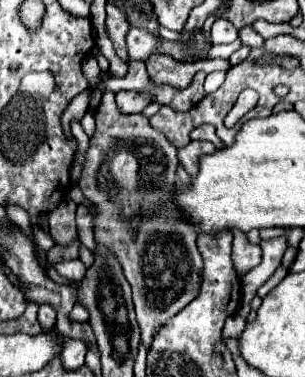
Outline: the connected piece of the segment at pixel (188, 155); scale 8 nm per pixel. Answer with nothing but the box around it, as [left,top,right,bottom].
[179,141,215,177]

